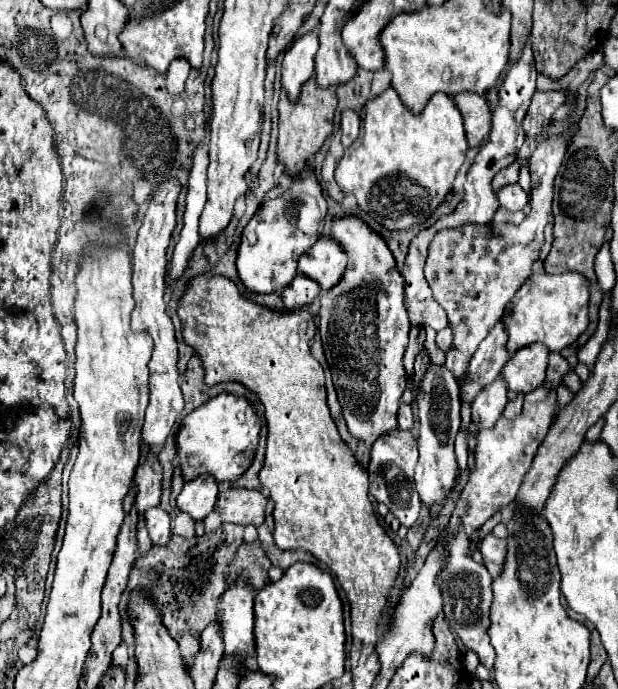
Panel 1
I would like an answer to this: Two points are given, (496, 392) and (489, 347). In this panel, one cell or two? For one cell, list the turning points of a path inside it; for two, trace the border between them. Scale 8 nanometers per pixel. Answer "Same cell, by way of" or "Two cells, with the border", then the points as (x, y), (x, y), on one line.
Two cells, with the border (470, 404), (485, 385), (491, 384), (493, 379), (501, 375)

